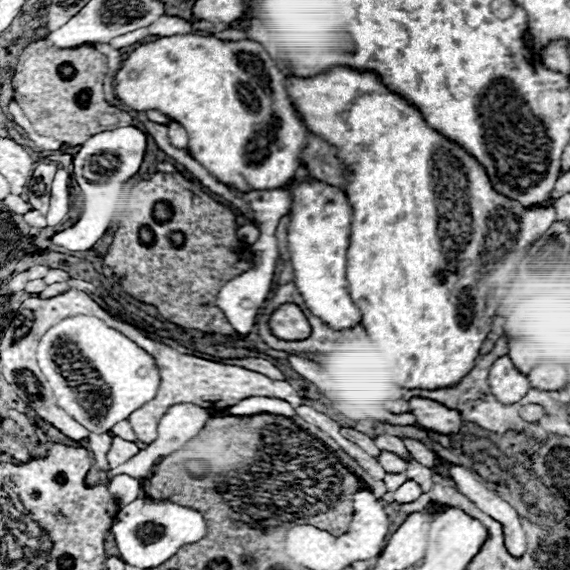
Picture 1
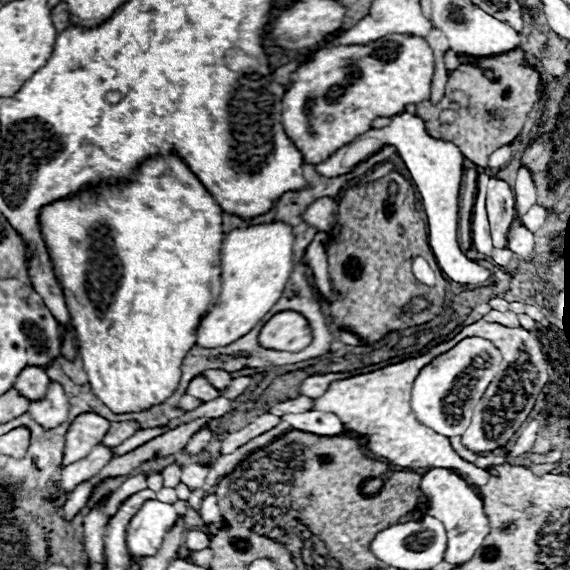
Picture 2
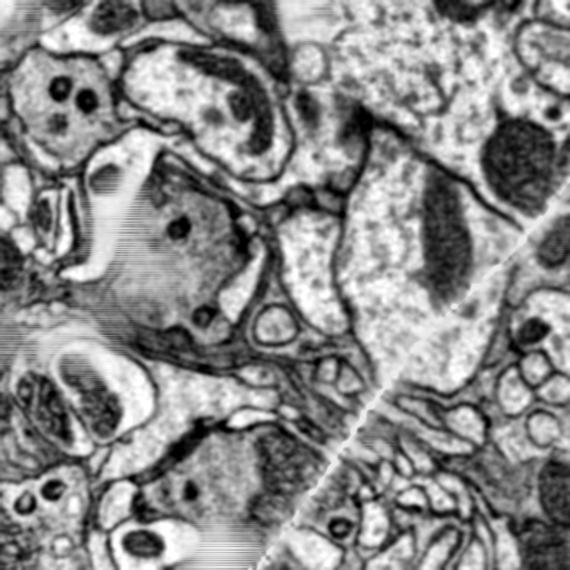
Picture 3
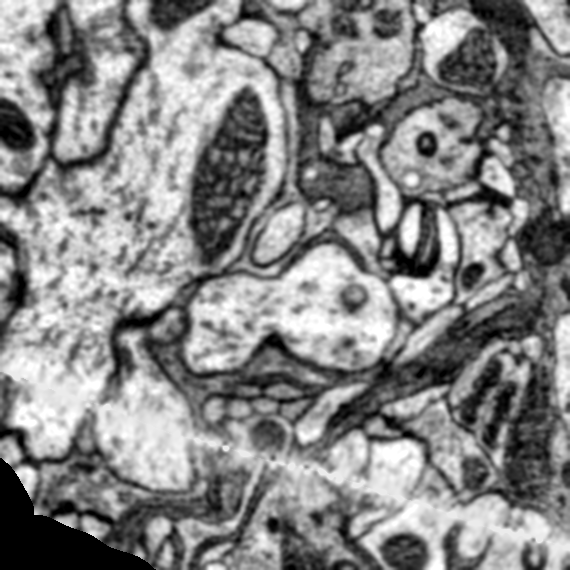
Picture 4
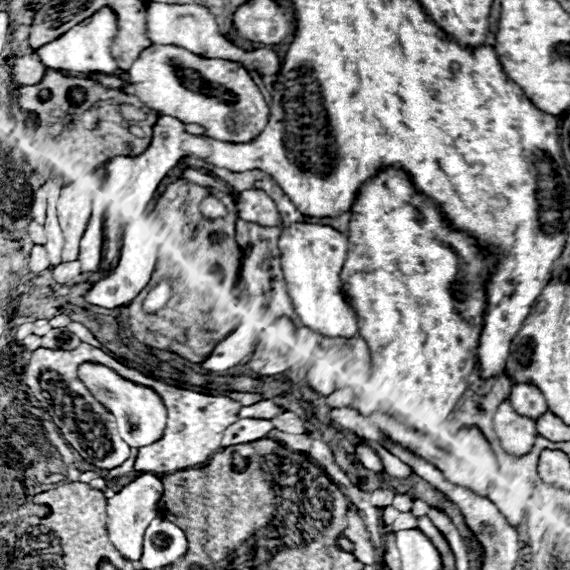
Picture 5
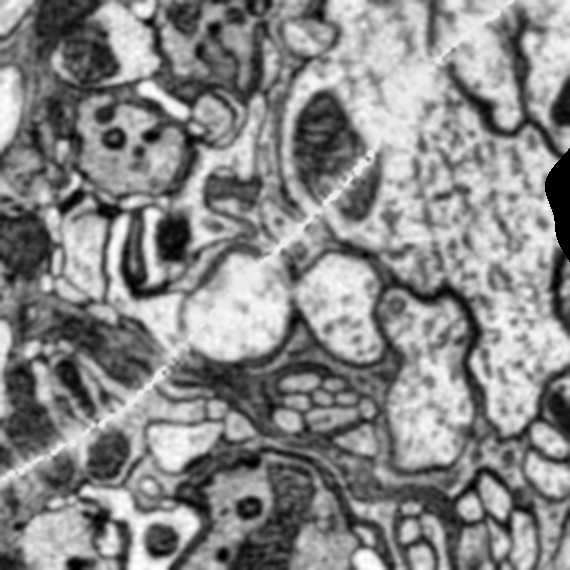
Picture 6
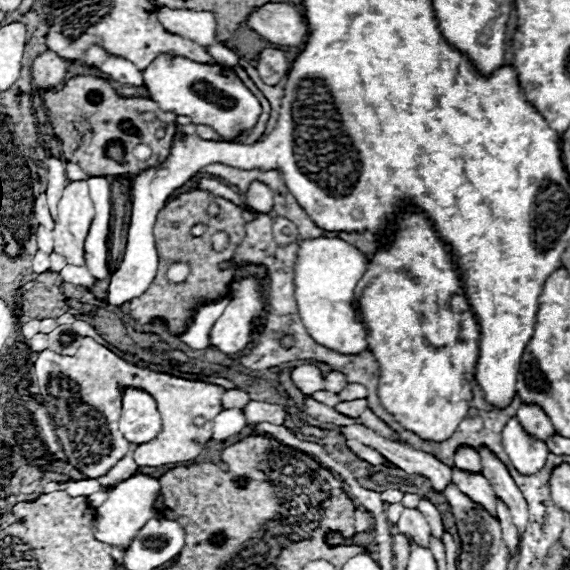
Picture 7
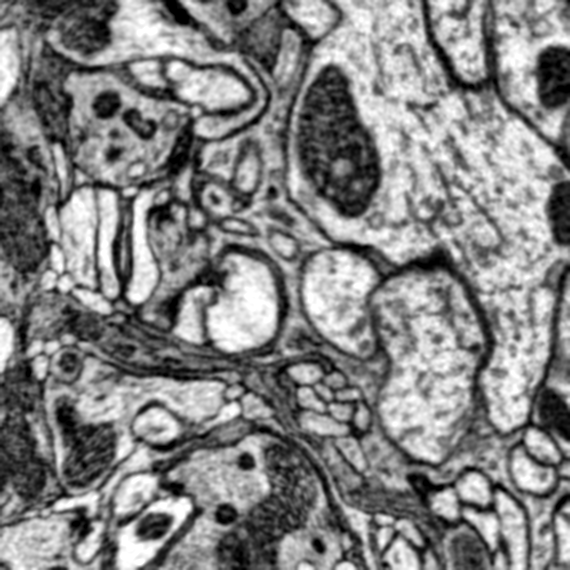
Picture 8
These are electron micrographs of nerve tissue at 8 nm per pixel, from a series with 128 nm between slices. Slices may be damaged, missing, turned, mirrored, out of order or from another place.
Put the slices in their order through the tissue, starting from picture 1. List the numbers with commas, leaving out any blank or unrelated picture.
1, 3, 2, 5, 7, 8, 6, 4

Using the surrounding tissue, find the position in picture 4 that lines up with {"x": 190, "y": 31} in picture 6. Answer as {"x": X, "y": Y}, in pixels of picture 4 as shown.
{"x": 385, "y": 27}

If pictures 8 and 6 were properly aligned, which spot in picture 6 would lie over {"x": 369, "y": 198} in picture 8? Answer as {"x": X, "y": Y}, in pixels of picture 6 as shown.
{"x": 363, "y": 188}

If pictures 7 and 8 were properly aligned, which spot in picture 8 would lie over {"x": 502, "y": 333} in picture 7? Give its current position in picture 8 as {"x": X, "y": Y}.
{"x": 515, "y": 342}

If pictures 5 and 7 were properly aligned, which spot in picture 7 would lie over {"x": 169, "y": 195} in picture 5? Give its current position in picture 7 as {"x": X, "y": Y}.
{"x": 173, "y": 200}

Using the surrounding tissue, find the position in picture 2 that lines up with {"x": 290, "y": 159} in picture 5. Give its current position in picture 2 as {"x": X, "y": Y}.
{"x": 274, "y": 168}

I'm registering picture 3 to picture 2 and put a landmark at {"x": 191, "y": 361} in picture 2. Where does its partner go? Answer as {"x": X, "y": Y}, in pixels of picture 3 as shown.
{"x": 357, "y": 360}

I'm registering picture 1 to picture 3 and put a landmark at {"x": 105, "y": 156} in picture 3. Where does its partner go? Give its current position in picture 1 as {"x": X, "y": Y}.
{"x": 107, "y": 147}

